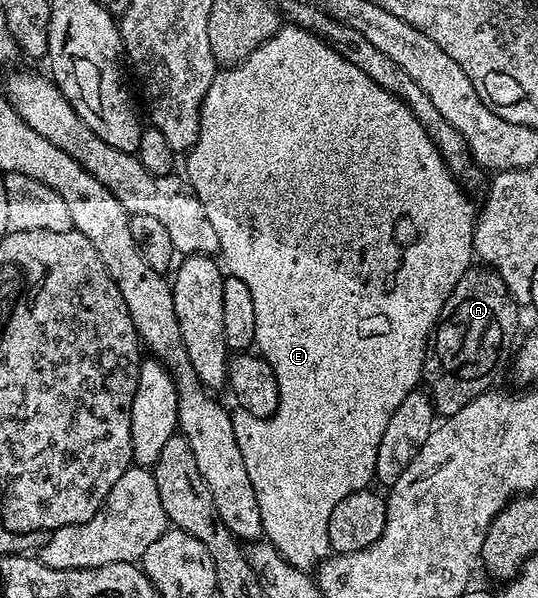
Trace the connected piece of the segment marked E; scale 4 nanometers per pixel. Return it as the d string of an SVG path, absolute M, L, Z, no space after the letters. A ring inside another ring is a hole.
M290 23L284 24L267 42L261 43L251 55L239 64L216 72L213 83L209 87L201 107L199 142L191 148L190 153L186 154L185 161L187 161L186 180L191 182L197 199L201 199L201 207L205 207L205 215L209 215L209 223L213 223L213 231L217 231L219 253L221 254L221 261L225 266L226 272L230 276L241 279L241 283L245 283L245 287L249 287L249 295L253 295L253 319L255 320L254 348L257 350L258 356L267 362L268 367L271 368L272 375L275 376L277 381L279 402L277 403L277 411L273 416L258 417L257 415L249 415L249 411L241 408L236 408L231 413L233 435L237 435L237 447L241 447L241 455L245 459L245 467L249 470L249 479L253 482L253 491L257 493L257 507L261 509L263 537L270 541L273 547L277 547L277 551L281 551L281 555L293 567L304 571L311 571L318 566L320 561L327 560L332 552L329 543L328 526L333 507L336 507L337 503L341 502L341 499L351 492L366 489L376 480L375 464L377 463L377 451L381 444L381 437L385 432L385 427L388 426L393 411L396 411L397 407L401 406L401 401L411 391L416 390L416 387L420 384L423 375L423 356L427 350L427 343L431 340L431 331L441 315L441 307L445 307L445 299L449 299L451 292L463 281L465 273L468 269L472 268L477 209L476 206L475 209L471 206L470 199L463 194L462 187L455 182L458 181L456 174L452 173L446 163L443 162L443 157L439 153L438 147L431 142L431 137L425 131L425 127L421 127L421 123L415 118L413 111L409 111L406 103L399 100L398 97L394 97L389 91L385 91L377 83L373 83L373 79L369 79L369 75L365 75L365 71L353 67L353 63L349 63L349 59L341 56L335 48L322 41L316 33L311 32L310 29L300 29L299 26Z

